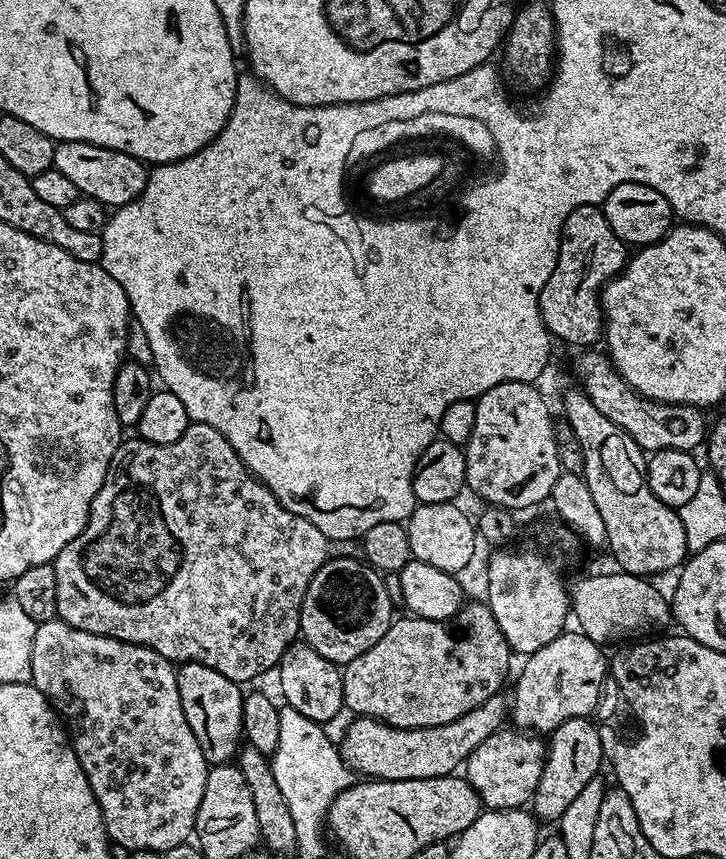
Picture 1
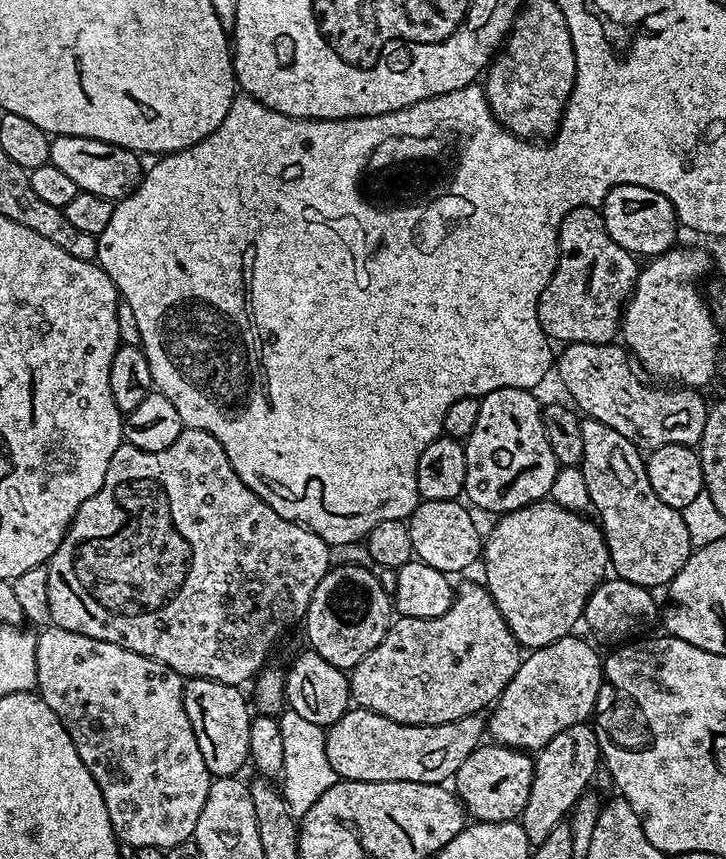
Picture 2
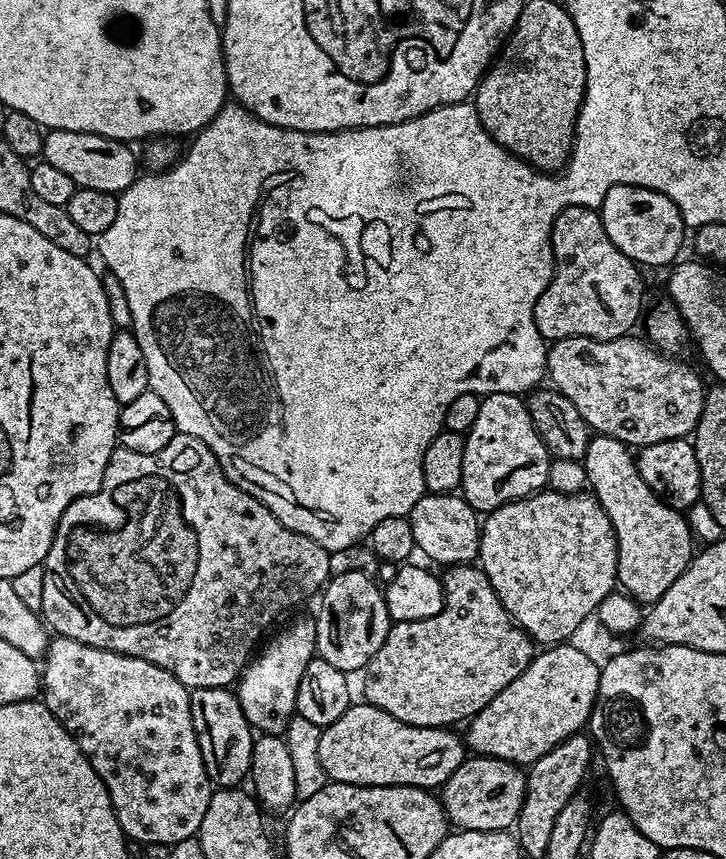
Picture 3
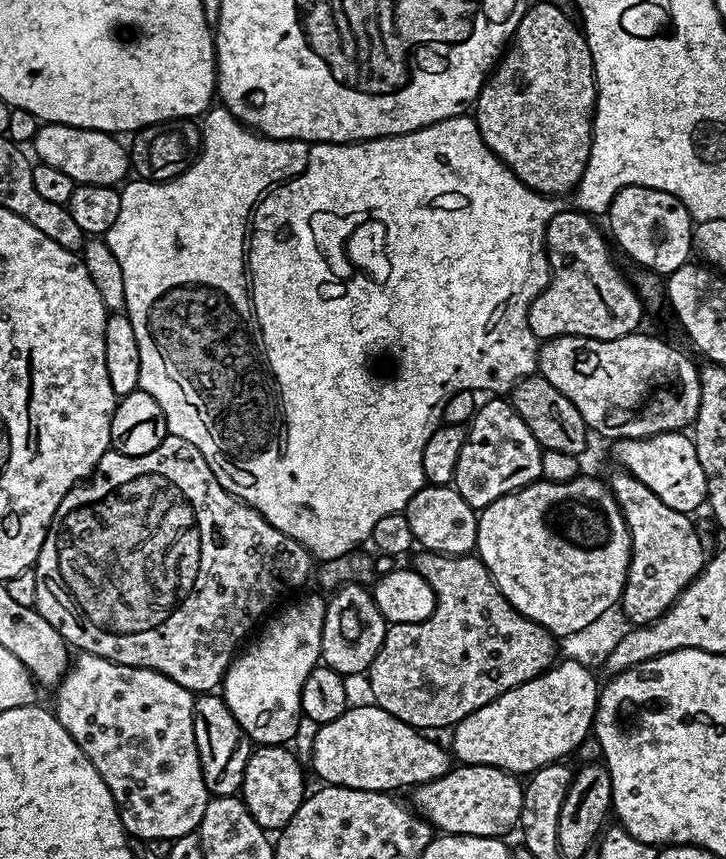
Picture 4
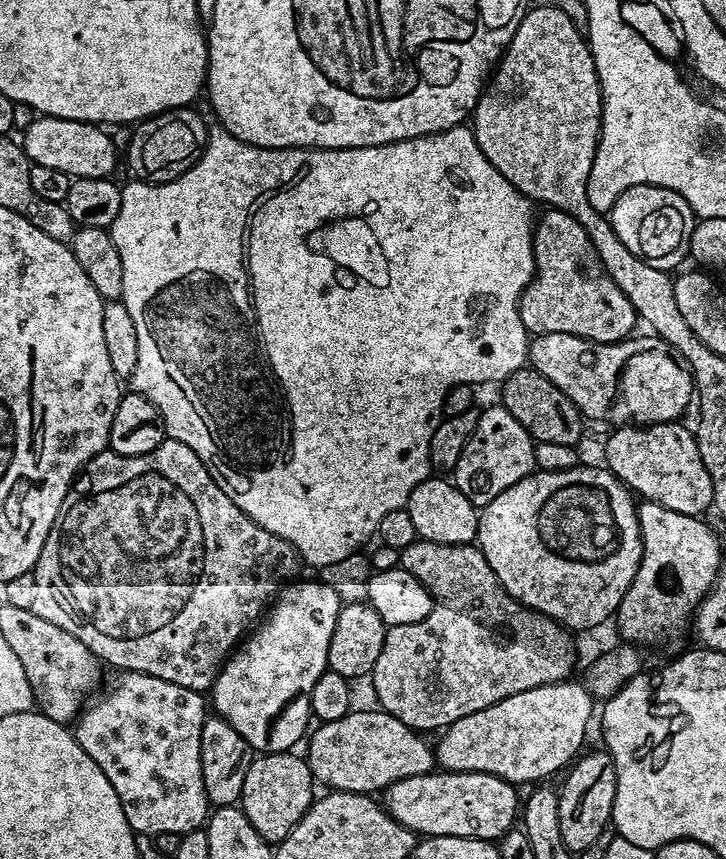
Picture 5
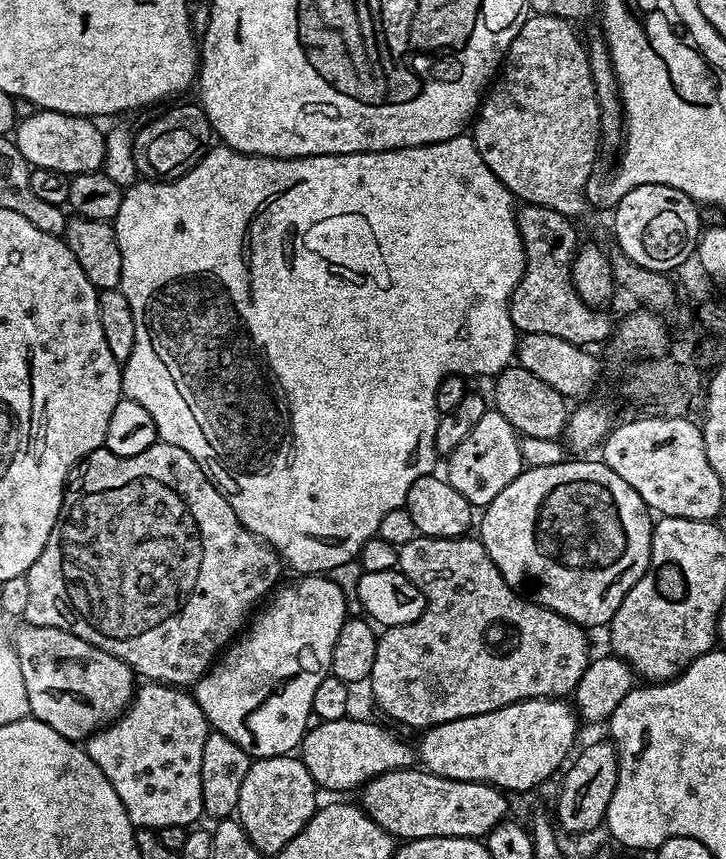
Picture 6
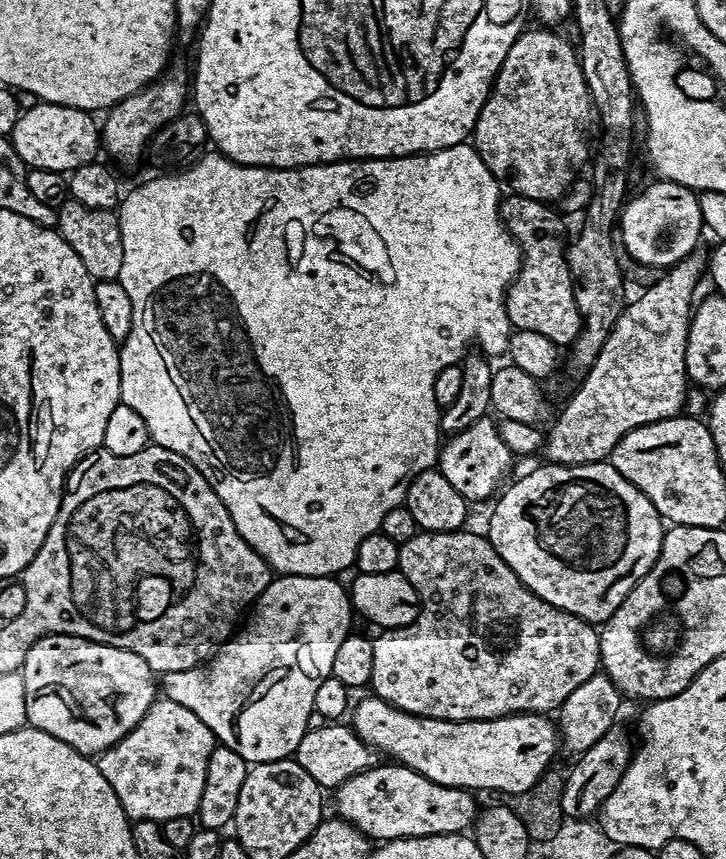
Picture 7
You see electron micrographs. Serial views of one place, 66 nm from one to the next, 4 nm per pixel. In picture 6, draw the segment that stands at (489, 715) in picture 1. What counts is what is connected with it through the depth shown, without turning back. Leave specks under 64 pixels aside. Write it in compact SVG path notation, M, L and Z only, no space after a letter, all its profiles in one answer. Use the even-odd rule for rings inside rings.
M322 720L321 725L304 733L298 749L299 759L303 760L306 770L321 788L332 792L348 792L387 772L399 772L414 764L414 748L400 736L395 736L380 724L368 720Z

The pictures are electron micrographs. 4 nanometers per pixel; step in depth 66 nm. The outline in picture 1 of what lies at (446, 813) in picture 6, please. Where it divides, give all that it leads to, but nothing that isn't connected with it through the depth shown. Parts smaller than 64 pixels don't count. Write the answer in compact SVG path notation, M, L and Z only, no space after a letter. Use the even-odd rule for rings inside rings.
M505 726L500 731L490 734L486 742L482 742L470 753L466 761L466 779L480 795L481 805L488 810L501 808L523 809L524 804L536 795L536 787L542 778L546 744L539 735L525 734L523 731L511 732Z

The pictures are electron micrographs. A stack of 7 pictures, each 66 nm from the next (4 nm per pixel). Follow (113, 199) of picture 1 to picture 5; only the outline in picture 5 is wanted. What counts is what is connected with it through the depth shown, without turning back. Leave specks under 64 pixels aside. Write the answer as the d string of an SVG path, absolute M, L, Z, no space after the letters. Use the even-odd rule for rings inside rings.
M37 115L30 127L23 129L22 147L29 161L38 166L51 166L73 178L111 177L116 168L116 144L99 124L87 124L70 118Z

